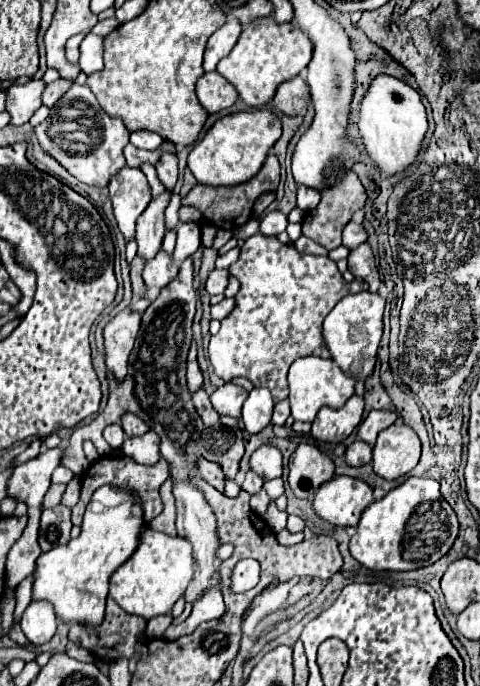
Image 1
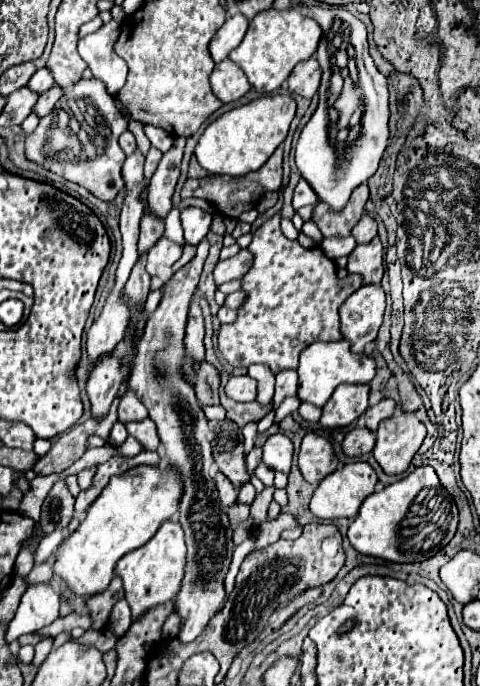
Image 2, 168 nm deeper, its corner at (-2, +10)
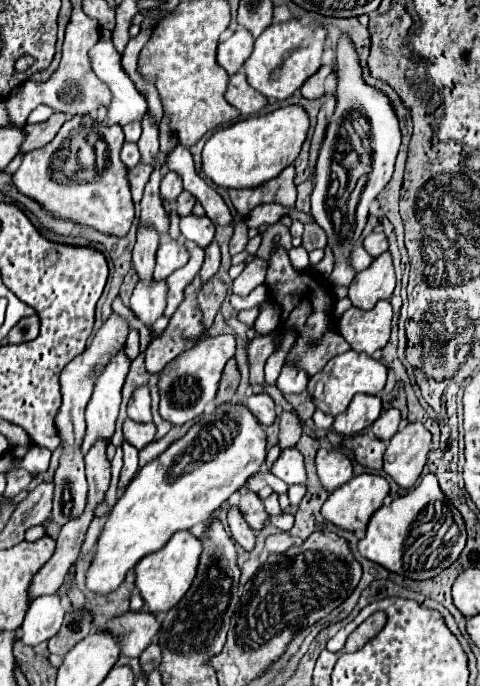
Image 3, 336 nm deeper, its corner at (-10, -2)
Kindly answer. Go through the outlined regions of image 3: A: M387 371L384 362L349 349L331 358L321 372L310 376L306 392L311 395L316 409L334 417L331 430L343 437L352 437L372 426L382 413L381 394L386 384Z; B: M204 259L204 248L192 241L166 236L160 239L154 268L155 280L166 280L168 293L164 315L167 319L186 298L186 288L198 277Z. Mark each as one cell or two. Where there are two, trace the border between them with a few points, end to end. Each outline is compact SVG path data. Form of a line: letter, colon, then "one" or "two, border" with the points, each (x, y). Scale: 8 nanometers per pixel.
A: two, border (380, 395), (358, 392), (343, 411), (334, 417)
B: two, border (184, 241), (189, 257), (184, 265), (175, 269), (166, 279)

